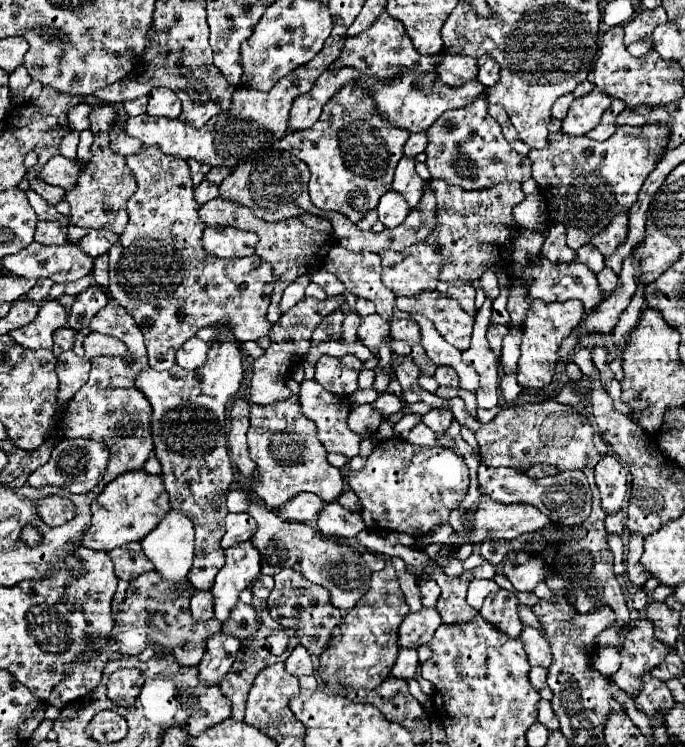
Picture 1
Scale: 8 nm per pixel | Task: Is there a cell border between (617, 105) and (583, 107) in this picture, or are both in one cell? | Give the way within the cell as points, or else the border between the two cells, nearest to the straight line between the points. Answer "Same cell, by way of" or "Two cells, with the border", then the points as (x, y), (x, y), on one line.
Two cells, with the border (586, 136), (591, 129), (599, 125), (603, 113), (611, 106), (614, 98)

